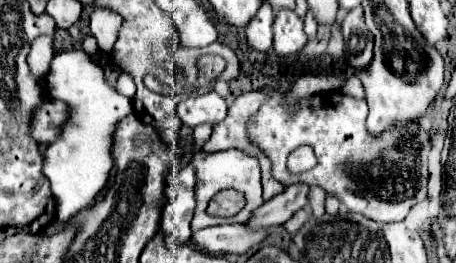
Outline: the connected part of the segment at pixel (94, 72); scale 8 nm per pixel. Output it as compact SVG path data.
M82 49L58 53L52 59L46 77L48 93L54 99L68 103L72 113L68 127L62 129L56 143L50 143L44 153L44 175L48 177L56 199L56 215L66 223L78 211L90 207L106 185L112 169L112 133L116 123L132 111L132 101L104 81L102 67L96 65Z

